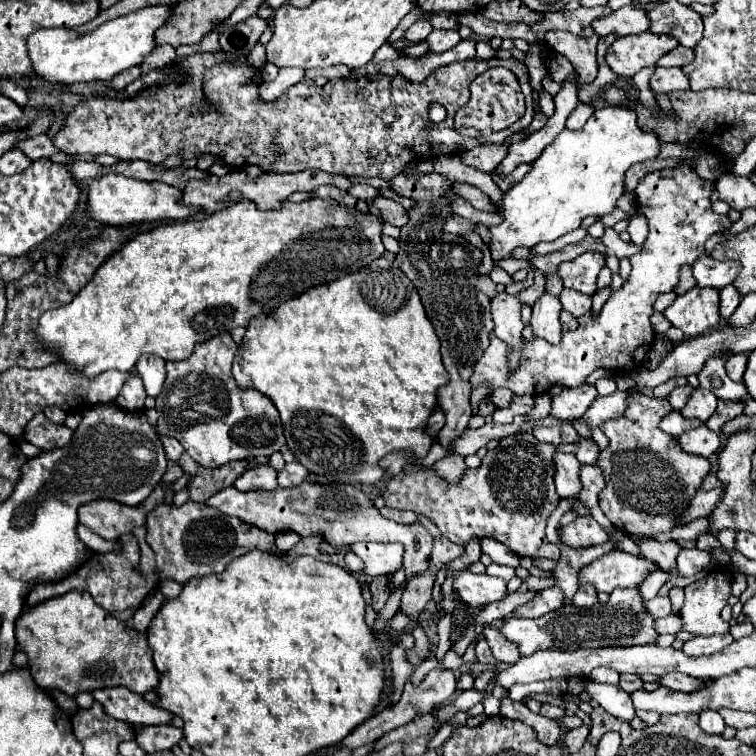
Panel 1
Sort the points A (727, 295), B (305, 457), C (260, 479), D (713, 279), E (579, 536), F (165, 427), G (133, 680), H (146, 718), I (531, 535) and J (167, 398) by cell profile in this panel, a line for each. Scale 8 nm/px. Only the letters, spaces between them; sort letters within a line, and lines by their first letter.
A
B
C
D
E
F J
G
H
I

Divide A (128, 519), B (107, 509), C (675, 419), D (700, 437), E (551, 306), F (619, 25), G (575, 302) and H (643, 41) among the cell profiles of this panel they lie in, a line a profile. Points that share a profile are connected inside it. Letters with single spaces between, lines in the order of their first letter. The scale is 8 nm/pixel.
A B
C
D
E
F
G
H

